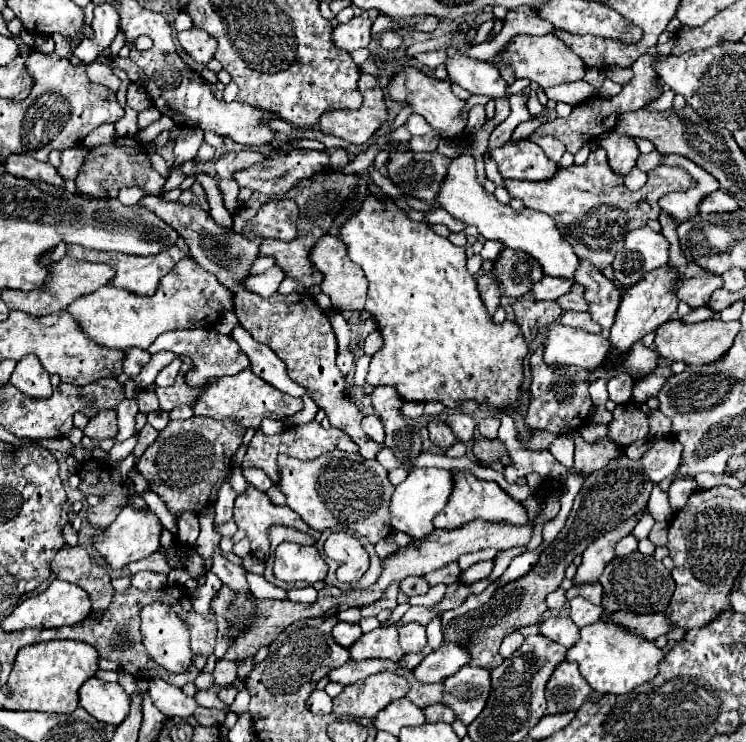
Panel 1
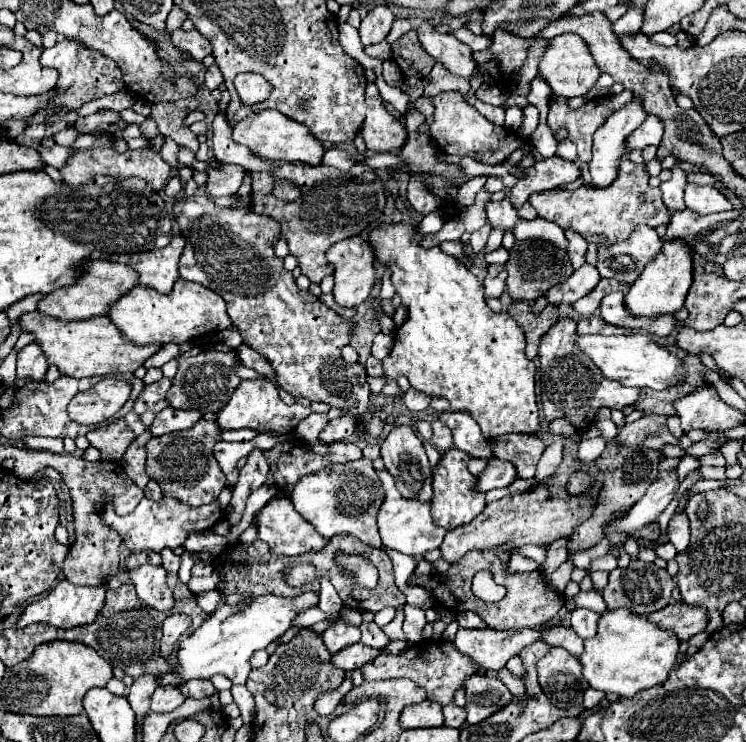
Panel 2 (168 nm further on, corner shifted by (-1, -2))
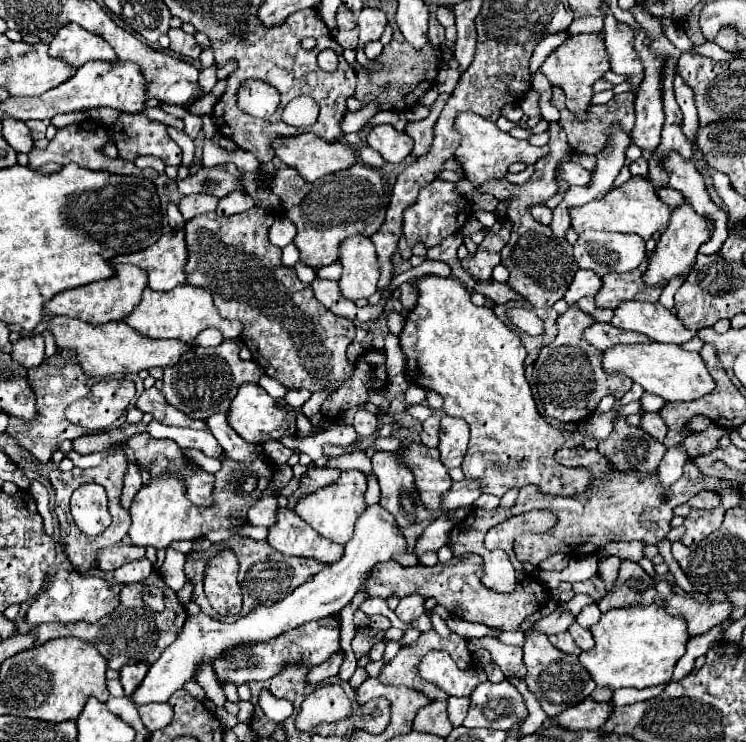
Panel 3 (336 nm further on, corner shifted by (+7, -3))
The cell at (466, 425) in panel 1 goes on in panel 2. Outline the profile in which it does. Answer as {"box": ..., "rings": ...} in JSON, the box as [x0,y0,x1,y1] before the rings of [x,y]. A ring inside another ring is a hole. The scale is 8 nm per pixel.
{"box":[439,412,493,460],"rings":[[[443,412],[443,414],[439,414],[439,420],[443,420],[451,428],[455,448],[463,450],[471,458],[481,458],[481,460],[493,458],[491,444],[485,442],[477,422],[469,414],[465,414],[465,412]]]}

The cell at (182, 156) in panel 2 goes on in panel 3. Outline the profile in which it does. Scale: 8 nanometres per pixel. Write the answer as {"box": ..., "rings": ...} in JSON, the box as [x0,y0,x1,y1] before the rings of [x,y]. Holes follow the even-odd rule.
{"box":[109,115,179,167],"rings":[[[121,115],[115,125],[109,127],[109,139],[117,143],[119,157],[133,161],[137,155],[153,155],[163,159],[165,165],[179,167],[179,145],[167,135],[167,127],[157,121],[149,121],[143,115]]]}

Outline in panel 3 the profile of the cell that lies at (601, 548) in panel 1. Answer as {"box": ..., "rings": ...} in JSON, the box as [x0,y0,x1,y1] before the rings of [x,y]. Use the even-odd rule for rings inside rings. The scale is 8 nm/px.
{"box":[657,445,689,489],"rings":[[[679,445],[667,449],[667,453],[657,469],[657,479],[659,479],[661,489],[669,489],[683,475],[681,469],[683,469],[683,463],[687,461],[687,457],[689,457],[687,451]]]}

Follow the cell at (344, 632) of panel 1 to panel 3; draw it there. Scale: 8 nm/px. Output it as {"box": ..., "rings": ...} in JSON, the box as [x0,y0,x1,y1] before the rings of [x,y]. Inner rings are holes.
{"box":[213,617,339,685],"rings":[[[325,617],[313,623],[305,623],[293,631],[285,631],[285,635],[279,635],[277,639],[269,643],[257,643],[257,645],[243,645],[233,649],[223,659],[217,659],[213,663],[213,669],[217,673],[219,681],[233,681],[235,685],[247,683],[247,681],[265,681],[279,673],[281,663],[307,663],[309,667],[315,667],[323,663],[329,655],[339,651],[339,621],[335,617]]]}

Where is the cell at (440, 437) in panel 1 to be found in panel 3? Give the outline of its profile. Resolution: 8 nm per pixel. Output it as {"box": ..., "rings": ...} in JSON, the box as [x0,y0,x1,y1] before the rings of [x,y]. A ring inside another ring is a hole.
{"box":[421,415,439,447],"rings":[[[431,415],[425,423],[423,423],[423,431],[421,431],[421,441],[427,447],[437,447],[439,443],[439,415]]]}

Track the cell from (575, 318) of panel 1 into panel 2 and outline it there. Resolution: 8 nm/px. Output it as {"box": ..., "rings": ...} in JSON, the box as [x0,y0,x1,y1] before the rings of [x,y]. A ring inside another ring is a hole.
{"box":[577,316,633,334],"rings":[[[599,316],[581,318],[579,324],[577,324],[577,334],[631,334],[631,332],[633,330],[611,326],[605,320],[601,320]]]}

